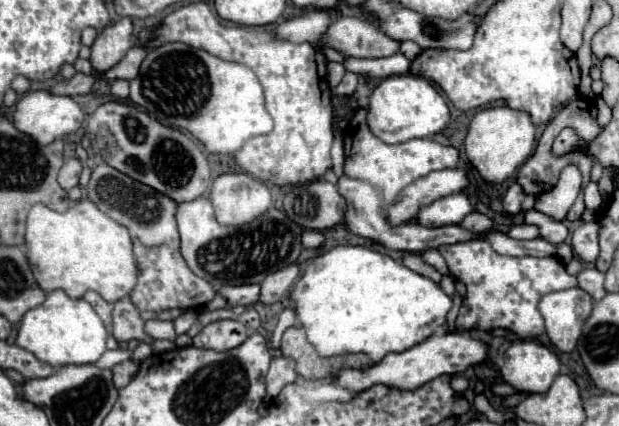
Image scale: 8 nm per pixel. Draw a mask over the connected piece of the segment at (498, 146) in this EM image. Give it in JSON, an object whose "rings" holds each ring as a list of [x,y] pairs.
{"rings":[[[498,103],[491,108],[479,110],[473,116],[467,130],[464,149],[469,162],[479,170],[483,180],[501,184],[517,172],[517,168],[529,158],[529,154],[533,154],[533,144],[535,144],[535,126],[529,114]]]}

